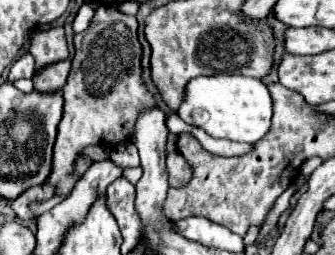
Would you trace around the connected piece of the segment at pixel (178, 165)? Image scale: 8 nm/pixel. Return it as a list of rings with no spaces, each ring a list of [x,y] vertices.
[[[170,152],[166,158],[168,164],[168,172],[170,172],[170,186],[182,186],[186,184],[186,180],[190,180],[190,166],[186,164],[186,160],[182,160],[182,156],[178,152]]]

